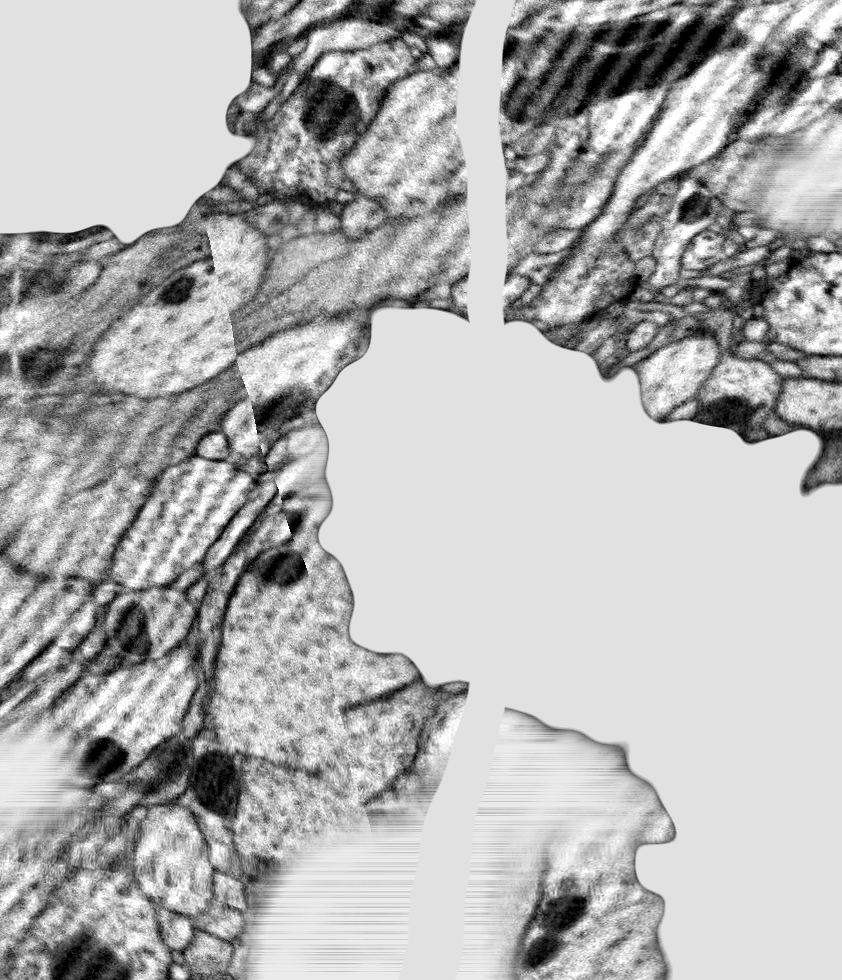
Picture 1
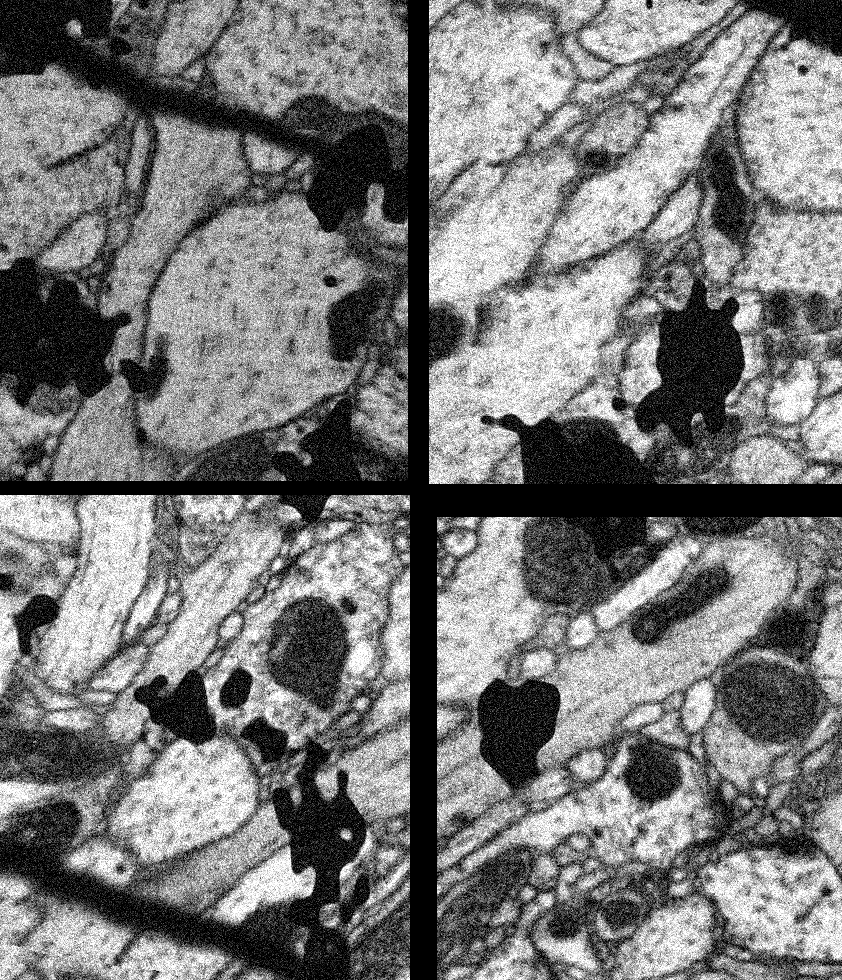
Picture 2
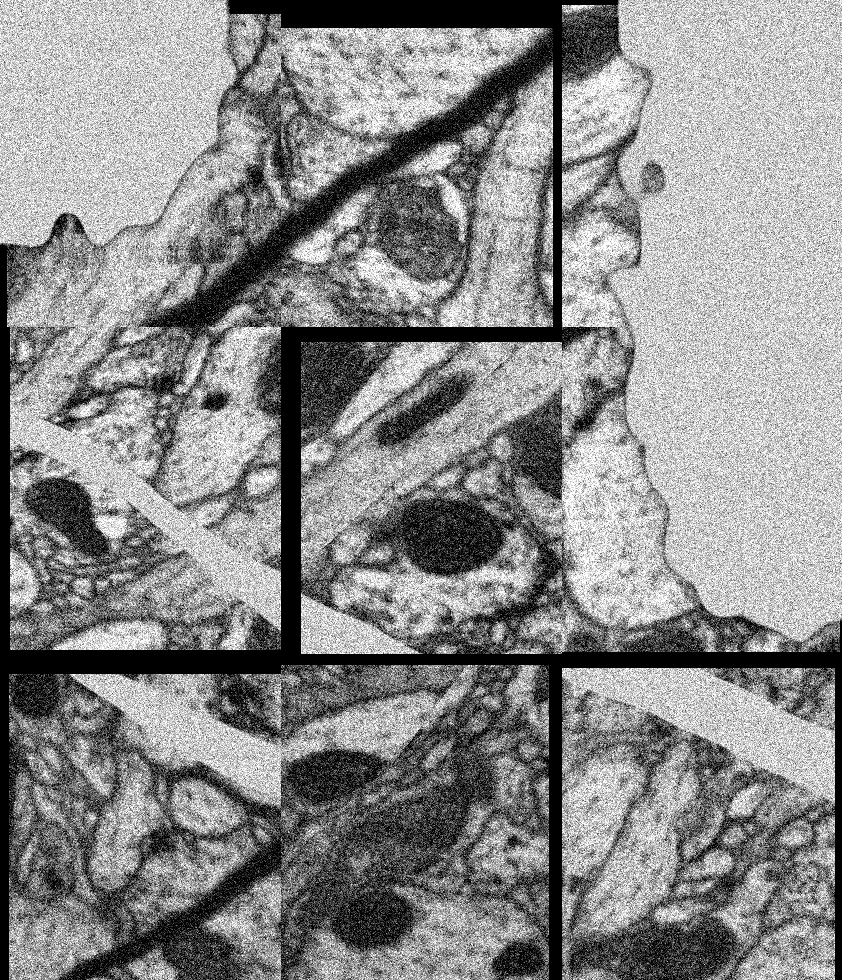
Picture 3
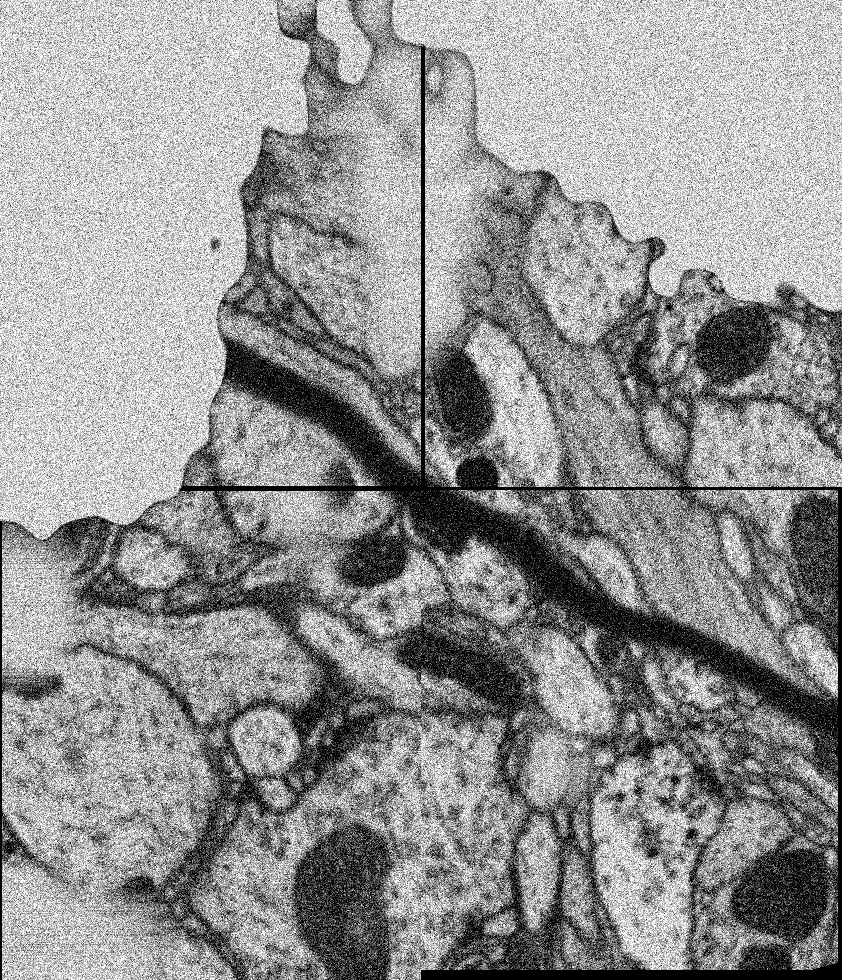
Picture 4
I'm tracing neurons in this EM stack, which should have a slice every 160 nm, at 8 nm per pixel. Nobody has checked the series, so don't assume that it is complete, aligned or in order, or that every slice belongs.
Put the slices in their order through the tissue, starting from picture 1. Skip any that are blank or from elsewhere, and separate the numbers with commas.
1, 4, 2, 3

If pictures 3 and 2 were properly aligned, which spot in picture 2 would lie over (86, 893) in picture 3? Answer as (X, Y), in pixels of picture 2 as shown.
(179, 36)

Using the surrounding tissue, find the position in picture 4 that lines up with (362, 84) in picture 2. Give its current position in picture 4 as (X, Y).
(411, 904)

